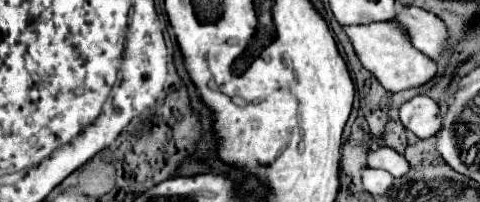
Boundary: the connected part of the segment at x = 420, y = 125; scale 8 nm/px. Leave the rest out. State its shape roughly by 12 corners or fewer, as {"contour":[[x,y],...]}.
{"contour":[[415,96],[399,106],[401,124],[417,138],[441,128],[437,102]]}

